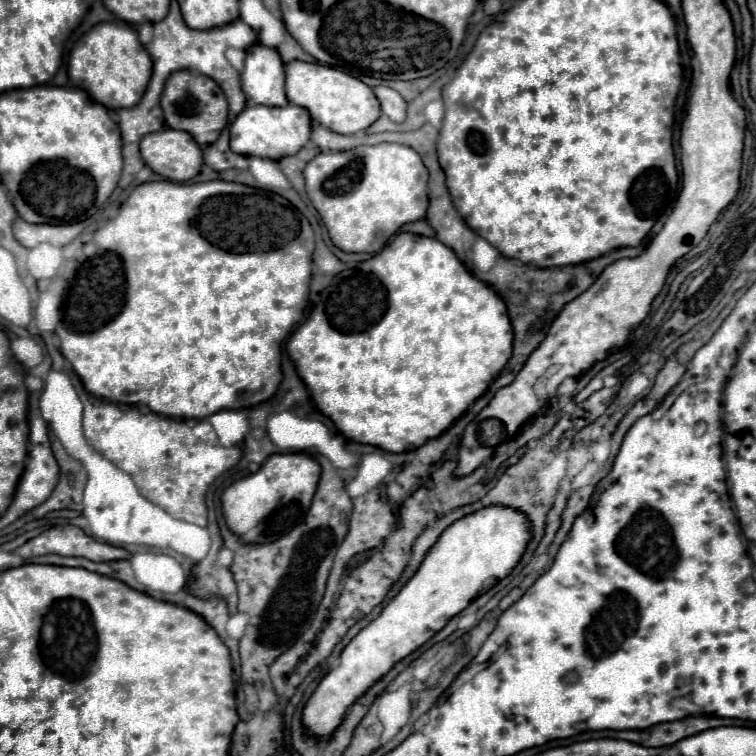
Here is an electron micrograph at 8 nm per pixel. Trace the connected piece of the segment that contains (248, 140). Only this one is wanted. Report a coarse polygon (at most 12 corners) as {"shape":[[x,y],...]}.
{"shape":[[248,106],[230,148],[280,160],[310,140],[308,110]]}

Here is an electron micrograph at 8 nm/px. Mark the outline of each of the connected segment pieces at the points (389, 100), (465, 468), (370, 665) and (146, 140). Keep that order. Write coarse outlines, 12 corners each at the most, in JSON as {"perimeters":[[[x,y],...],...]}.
{"perimeters":[[[376,86],[382,114],[404,122],[406,102],[396,90]],[[466,434],[460,444],[456,474],[466,476],[492,456],[476,434]],[[524,514],[446,528],[304,706],[332,738],[394,664],[518,564]],[[188,132],[140,142],[142,160],[172,182],[192,180],[202,150]]]}

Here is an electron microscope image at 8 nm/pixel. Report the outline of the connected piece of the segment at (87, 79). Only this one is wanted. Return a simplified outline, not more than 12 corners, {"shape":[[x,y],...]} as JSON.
{"shape":[[124,22],[86,32],[70,86],[108,110],[140,102],[152,60]]}

